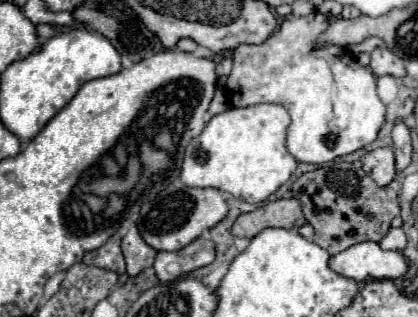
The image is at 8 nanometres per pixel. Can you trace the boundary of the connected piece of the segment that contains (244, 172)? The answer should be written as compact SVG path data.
M282 105L230 107L212 117L184 153L180 179L188 187L216 187L248 203L262 203L294 173L298 161L286 149L290 115Z

